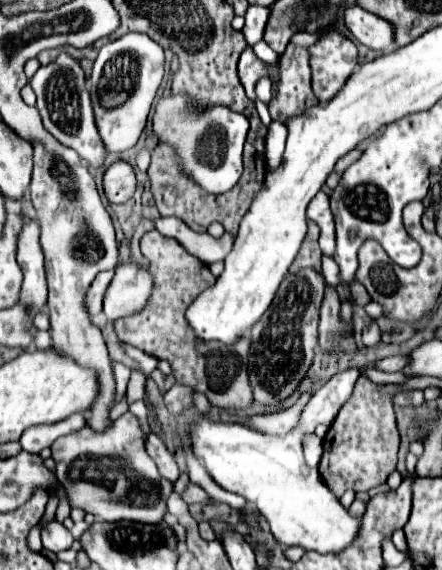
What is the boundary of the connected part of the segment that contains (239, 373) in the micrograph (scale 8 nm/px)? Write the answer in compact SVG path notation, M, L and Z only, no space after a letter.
M151 230L141 238L141 252L149 260L149 270L155 276L153 298L141 314L113 322L117 336L123 342L133 344L135 348L159 360L167 360L173 366L173 376L177 378L177 382L193 388L195 392L205 394L213 406L247 408L253 400L247 378L249 338L239 338L233 346L221 342L199 342L185 318L185 310L189 308L189 304L203 290L213 286L215 276L199 258L193 258L175 238L163 236L157 230Z

